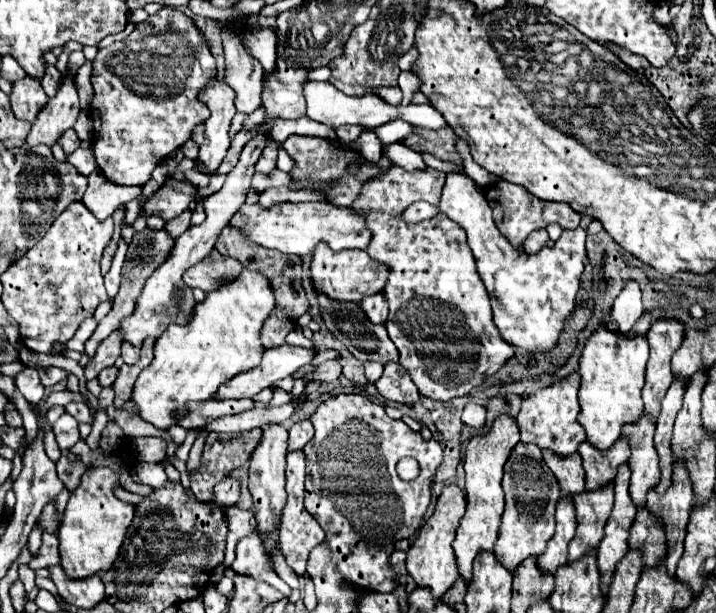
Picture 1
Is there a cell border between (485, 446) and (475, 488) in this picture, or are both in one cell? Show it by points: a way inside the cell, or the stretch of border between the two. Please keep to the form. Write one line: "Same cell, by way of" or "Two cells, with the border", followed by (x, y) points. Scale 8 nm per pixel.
Same cell, by way of (479, 467)

